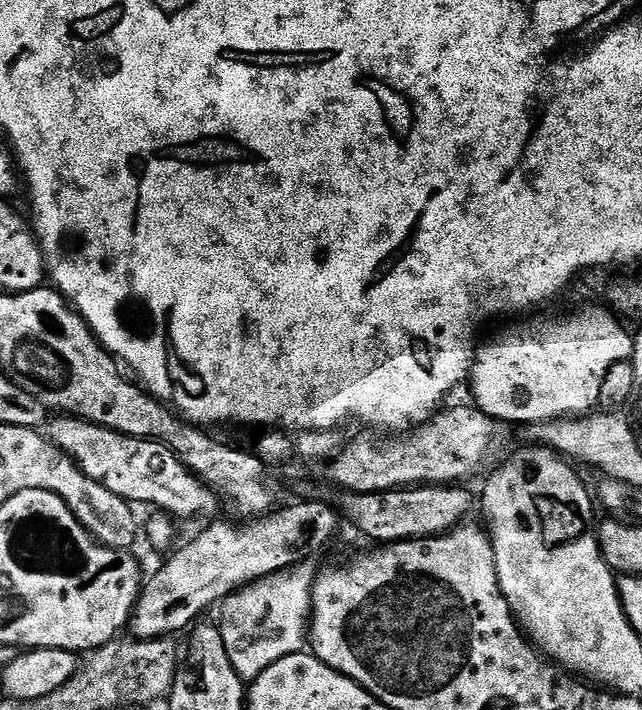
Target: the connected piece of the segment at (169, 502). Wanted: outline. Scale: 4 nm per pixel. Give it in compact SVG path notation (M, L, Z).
M67 414L54 420L47 425L47 439L68 455L94 482L98 482L106 490L118 494L133 505L153 504L161 513L172 518L179 518L178 516L208 516L219 506L220 502L222 503L217 490L188 468L166 443L125 436L121 432L116 432L114 428L102 428L99 424L90 424L87 420L78 420Z

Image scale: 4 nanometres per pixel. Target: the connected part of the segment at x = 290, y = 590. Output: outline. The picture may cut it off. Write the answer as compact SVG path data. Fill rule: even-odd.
M289 577L272 578L259 586L241 588L226 602L230 614L230 628L226 637L236 646L234 670L246 682L251 682L274 662L295 652L305 651L310 640L310 617L313 589L300 580Z

